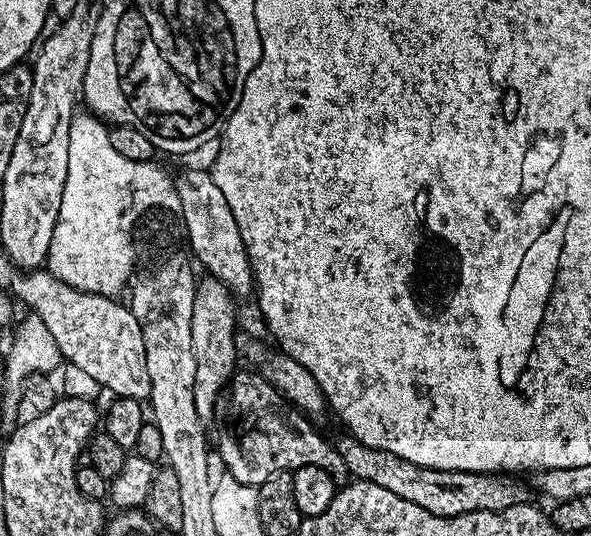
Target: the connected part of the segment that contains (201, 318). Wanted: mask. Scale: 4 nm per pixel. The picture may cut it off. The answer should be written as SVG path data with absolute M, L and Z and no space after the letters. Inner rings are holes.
M204 277L197 282L194 297L194 317L192 318L192 344L194 345L194 407L198 409L198 417L205 421L216 411L216 398L223 387L229 386L238 359L238 343L236 347L236 303L228 287L213 277Z

